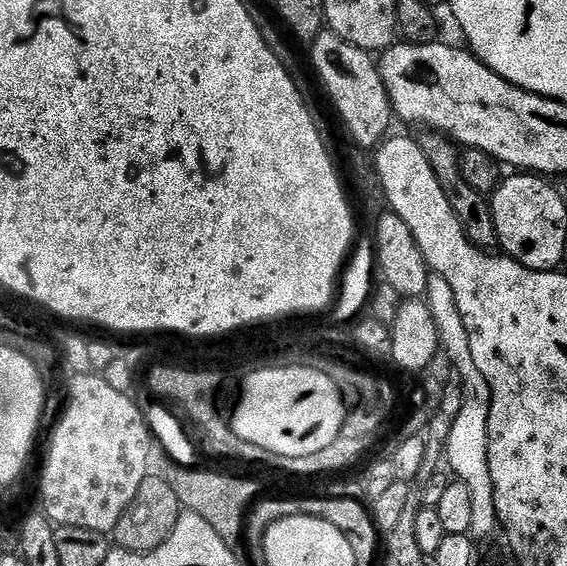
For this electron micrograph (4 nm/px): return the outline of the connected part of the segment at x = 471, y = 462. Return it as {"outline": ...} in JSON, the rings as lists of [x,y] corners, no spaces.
{"outline":[[[430,273],[425,301],[429,312],[433,312],[433,324],[437,324],[437,336],[442,353],[447,353],[450,365],[464,378],[464,401],[455,424],[448,438],[445,458],[447,464],[455,469],[454,477],[464,482],[476,496],[488,493],[488,420],[492,394],[489,384],[481,376],[477,364],[473,364],[473,352],[469,348],[469,332],[465,332],[465,320],[461,320],[461,312],[457,309],[457,299],[453,296],[453,288],[445,281],[445,276]]]}

